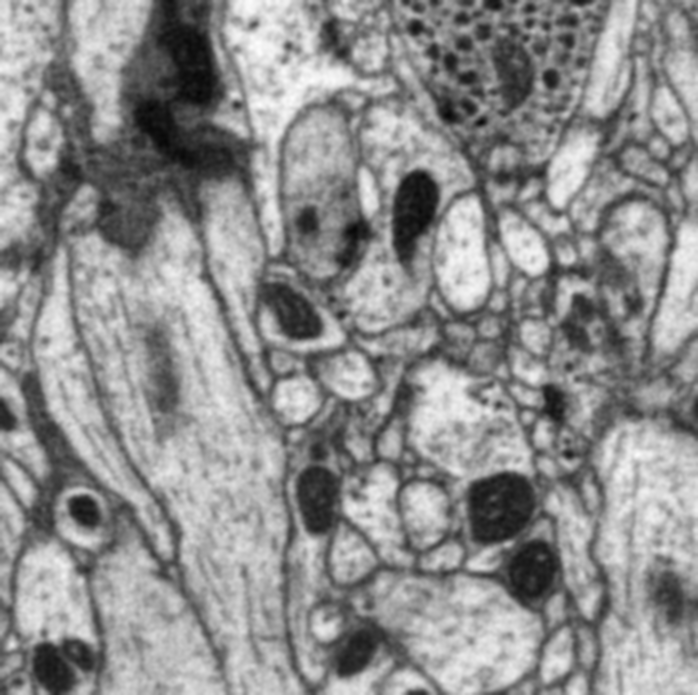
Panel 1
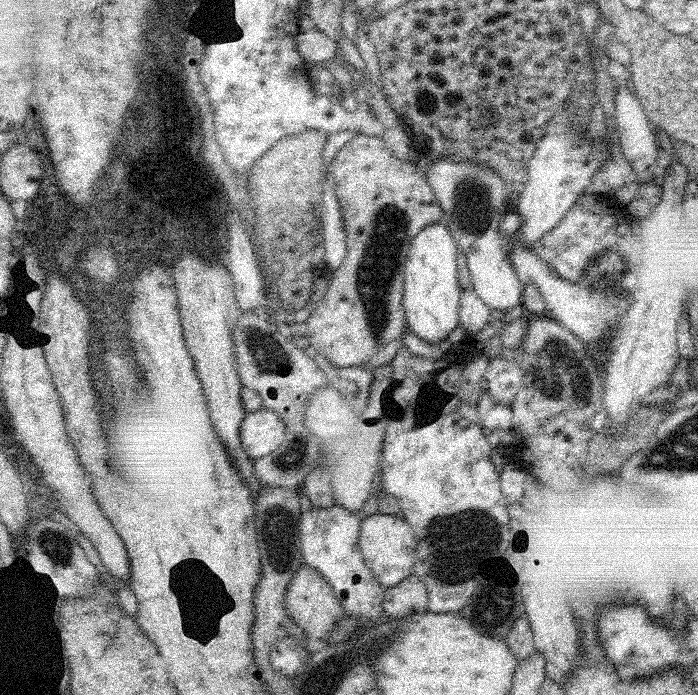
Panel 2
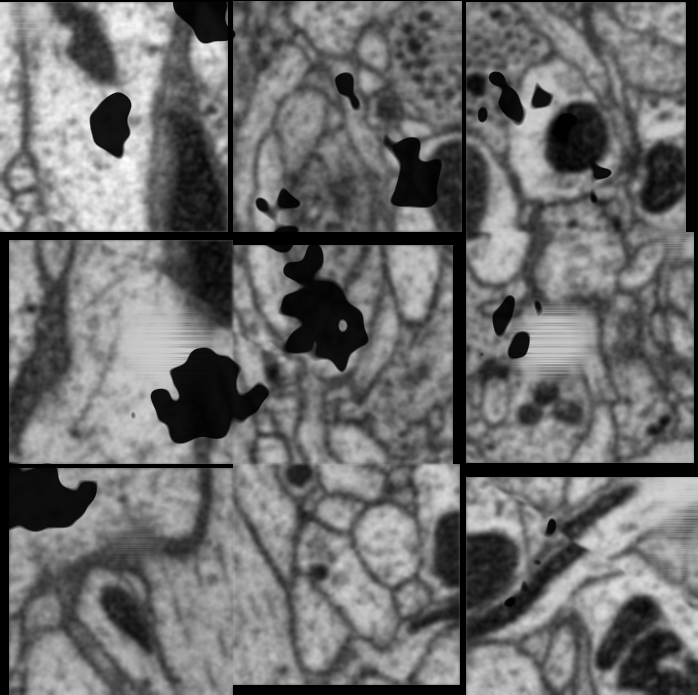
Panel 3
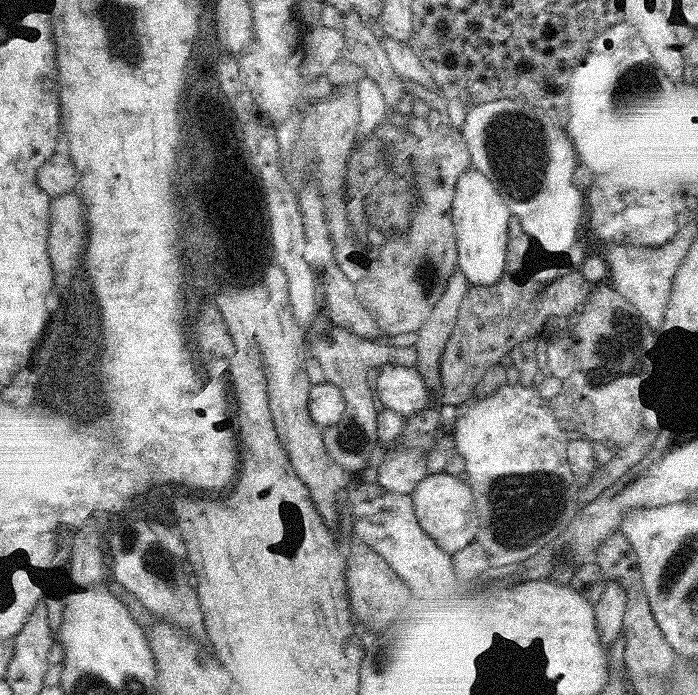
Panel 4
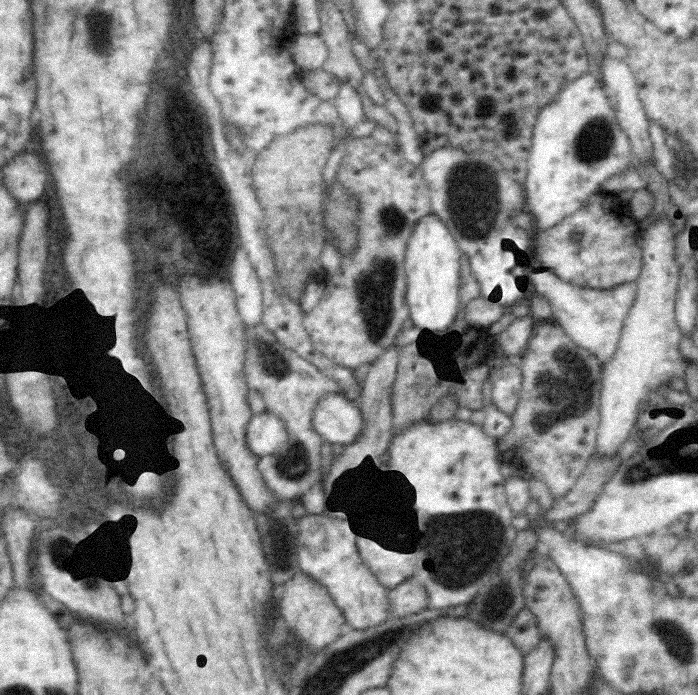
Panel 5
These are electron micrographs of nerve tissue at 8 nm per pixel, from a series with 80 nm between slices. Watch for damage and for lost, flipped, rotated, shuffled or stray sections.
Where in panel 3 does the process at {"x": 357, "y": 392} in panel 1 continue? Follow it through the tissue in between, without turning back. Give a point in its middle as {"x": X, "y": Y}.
{"x": 349, "y": 441}

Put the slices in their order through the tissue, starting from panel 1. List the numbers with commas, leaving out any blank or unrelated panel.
1, 2, 5, 4, 3

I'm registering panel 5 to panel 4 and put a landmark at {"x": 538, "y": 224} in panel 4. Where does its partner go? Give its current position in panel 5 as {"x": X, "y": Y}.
{"x": 491, "y": 266}

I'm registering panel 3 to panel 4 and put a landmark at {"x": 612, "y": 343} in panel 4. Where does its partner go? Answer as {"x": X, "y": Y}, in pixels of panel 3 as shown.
{"x": 546, "y": 383}

